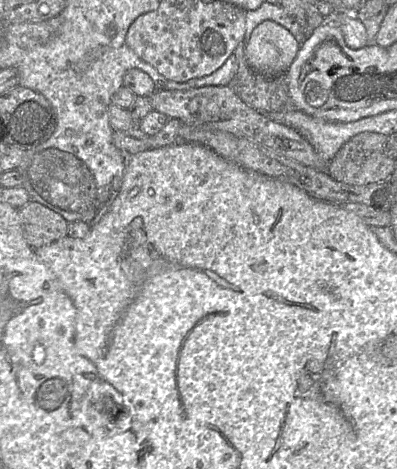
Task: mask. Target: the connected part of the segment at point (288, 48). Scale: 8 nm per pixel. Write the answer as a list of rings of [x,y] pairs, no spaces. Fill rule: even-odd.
[[[264,20],[251,33],[244,52],[251,71],[276,77],[288,70],[299,49],[300,43],[286,28]]]

